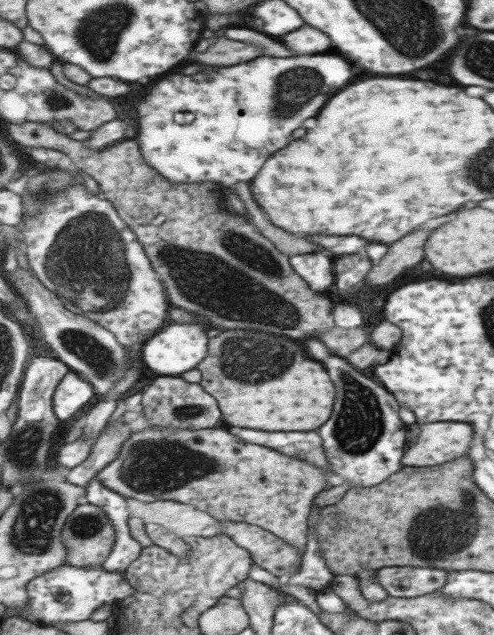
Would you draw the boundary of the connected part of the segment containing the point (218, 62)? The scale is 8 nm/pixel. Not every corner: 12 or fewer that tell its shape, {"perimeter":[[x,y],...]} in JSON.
{"perimeter":[[219,38],[193,62],[233,66],[263,56],[261,46]]}

